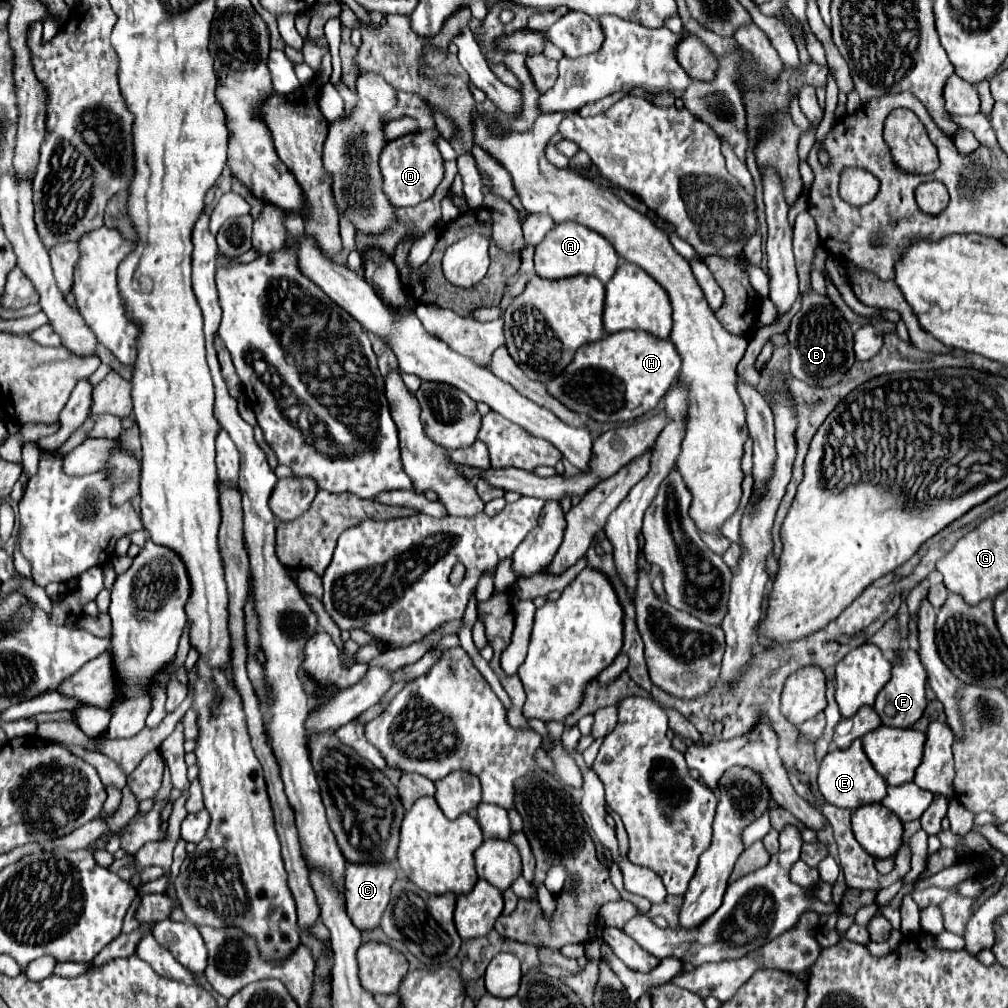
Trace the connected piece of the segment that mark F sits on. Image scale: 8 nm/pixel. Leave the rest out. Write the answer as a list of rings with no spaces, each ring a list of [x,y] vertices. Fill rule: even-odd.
[[[900,650],[902,656],[906,656],[906,664],[894,664],[892,666],[892,678],[890,684],[878,694],[878,700],[874,704],[874,710],[878,712],[882,724],[894,726],[894,728],[910,728],[914,726],[926,708],[926,696],[924,696],[924,682],[926,682],[926,670],[920,662],[918,652],[914,650]]]

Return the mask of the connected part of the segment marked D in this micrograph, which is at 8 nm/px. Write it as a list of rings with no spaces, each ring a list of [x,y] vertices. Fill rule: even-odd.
[[[436,128],[420,130],[416,134],[406,134],[402,138],[386,142],[380,154],[380,172],[382,172],[382,192],[392,202],[392,206],[408,208],[428,200],[436,186],[442,180],[442,156],[434,144],[439,132]]]

